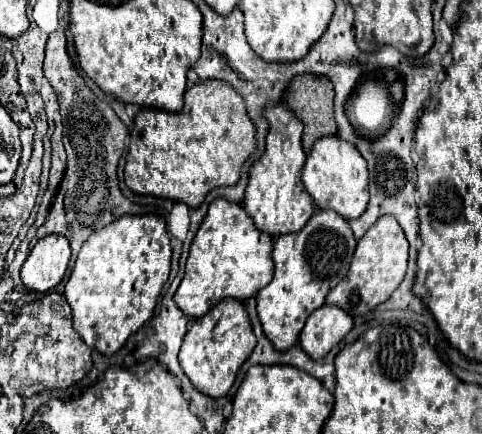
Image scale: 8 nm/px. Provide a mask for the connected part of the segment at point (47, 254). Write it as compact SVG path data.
M49 234L41 238L29 252L23 268L21 280L29 292L49 292L65 276L71 258L69 242L63 234Z

